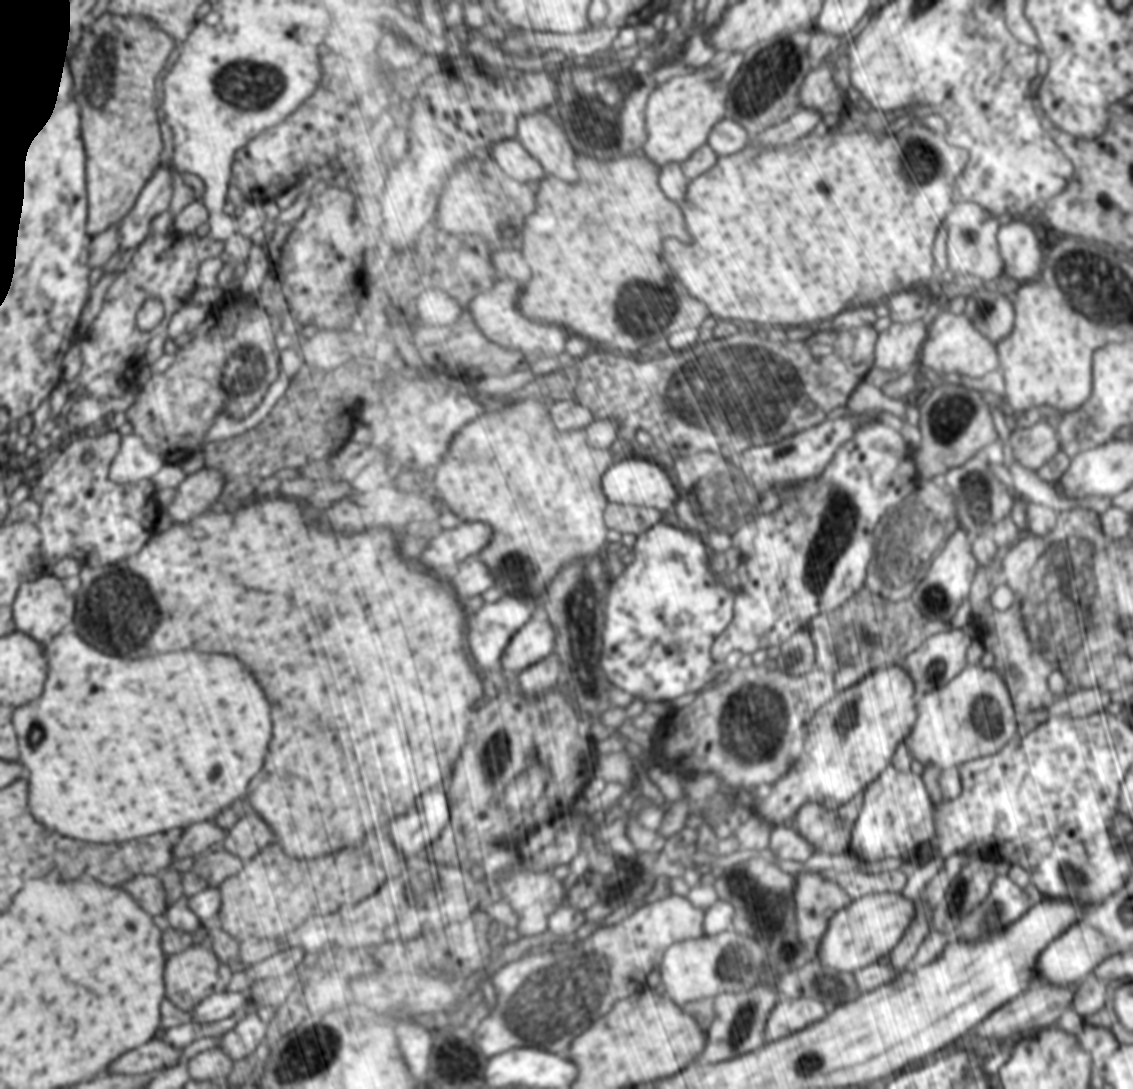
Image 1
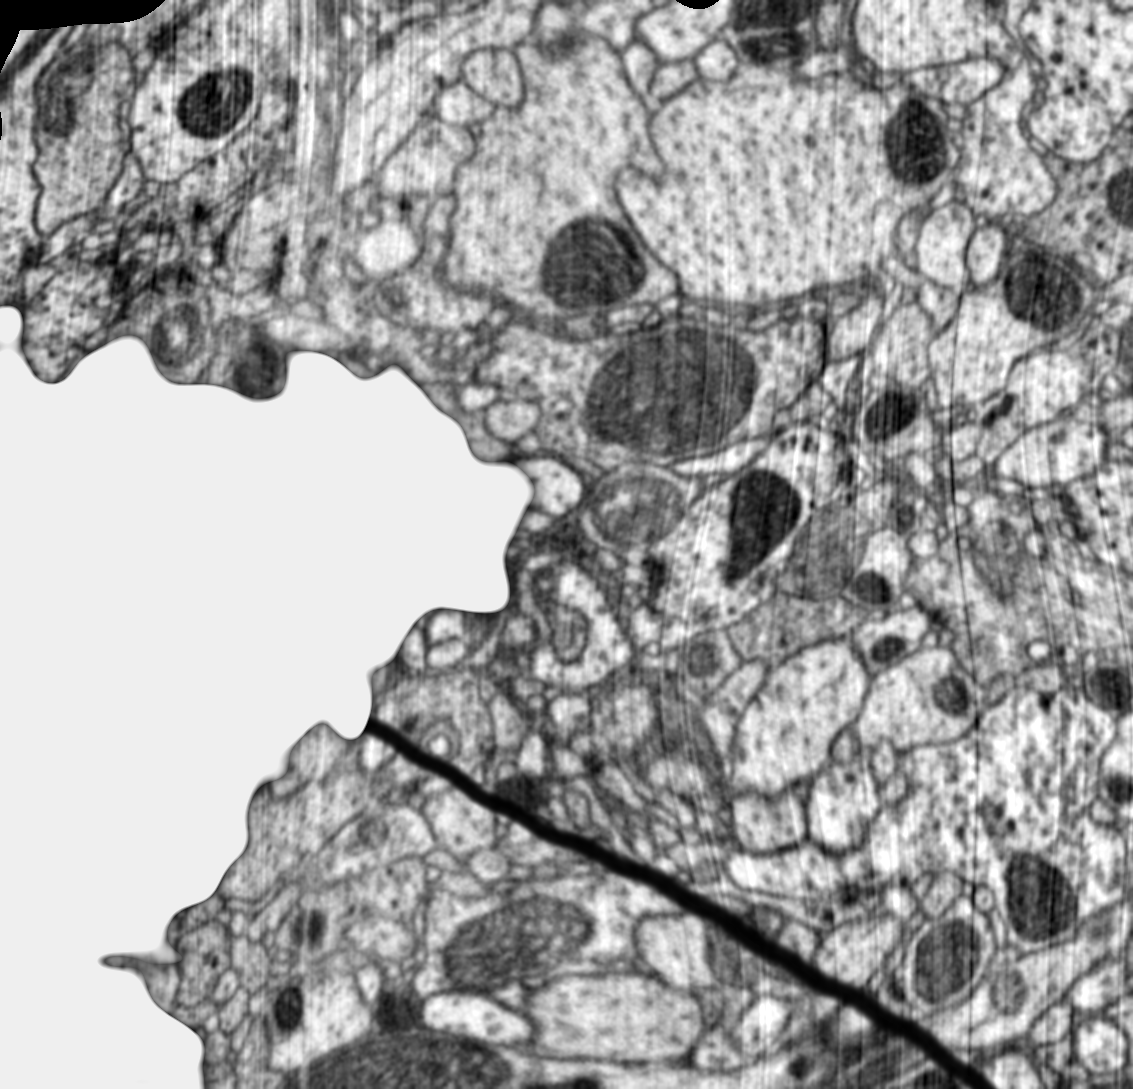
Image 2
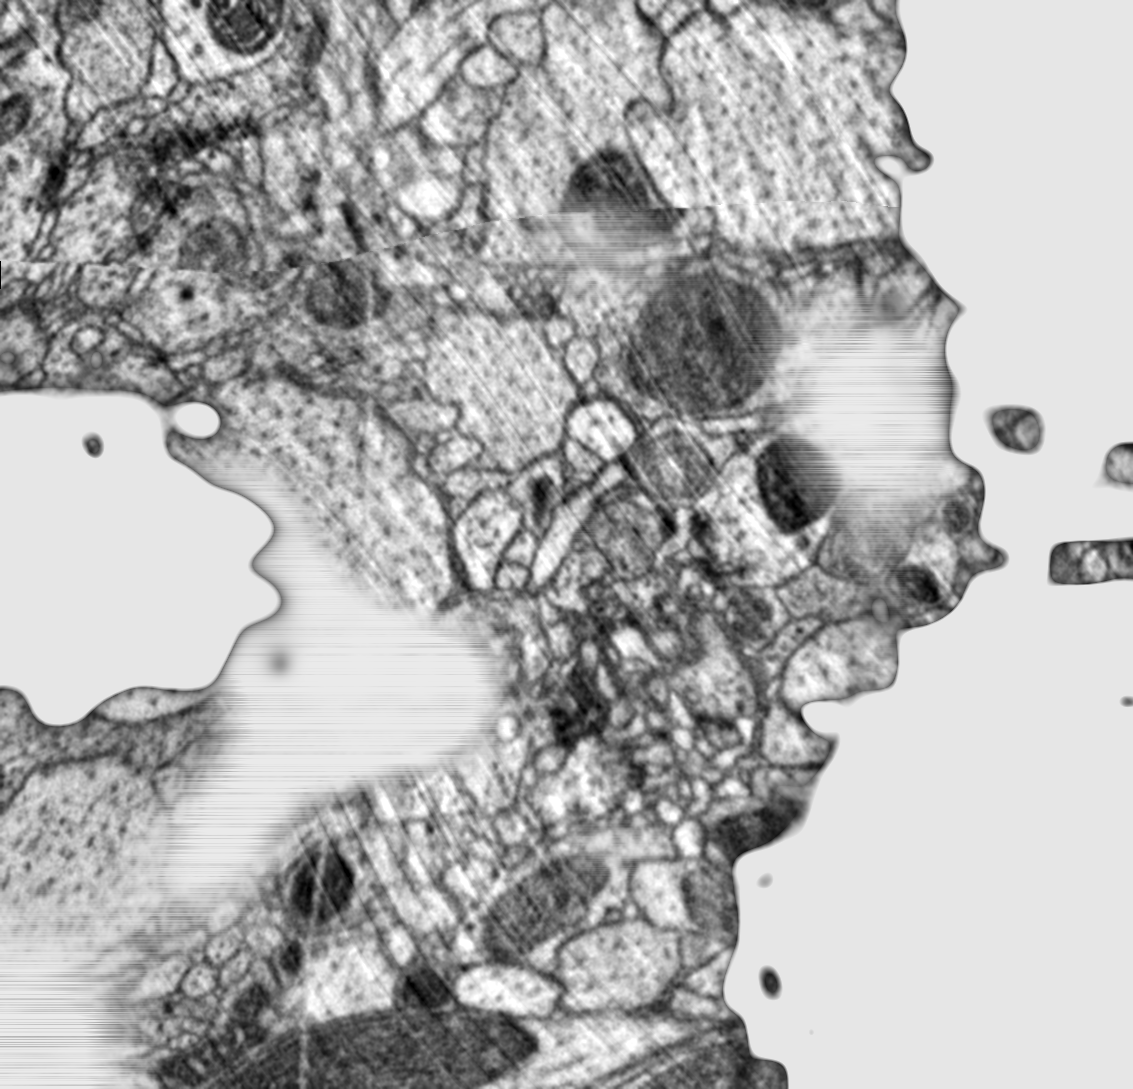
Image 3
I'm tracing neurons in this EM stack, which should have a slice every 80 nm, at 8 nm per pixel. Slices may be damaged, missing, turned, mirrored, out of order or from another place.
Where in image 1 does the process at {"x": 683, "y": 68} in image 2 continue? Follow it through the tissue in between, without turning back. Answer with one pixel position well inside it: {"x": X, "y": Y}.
{"x": 704, "y": 161}

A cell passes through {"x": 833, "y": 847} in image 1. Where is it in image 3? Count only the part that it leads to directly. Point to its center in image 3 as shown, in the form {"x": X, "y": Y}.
{"x": 790, "y": 740}

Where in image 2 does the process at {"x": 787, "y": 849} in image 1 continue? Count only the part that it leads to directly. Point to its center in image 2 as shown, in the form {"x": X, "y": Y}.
{"x": 1018, "y": 797}

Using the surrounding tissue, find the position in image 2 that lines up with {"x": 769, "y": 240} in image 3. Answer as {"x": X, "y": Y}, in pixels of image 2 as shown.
{"x": 742, "y": 293}

